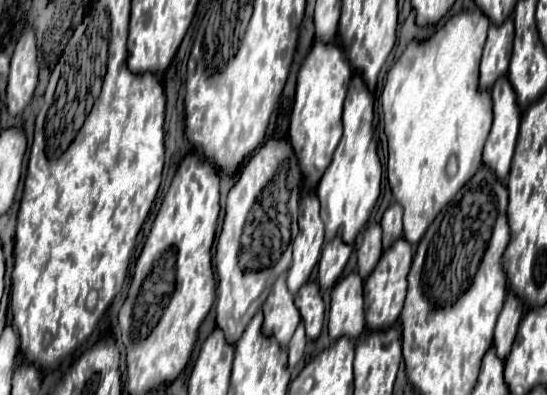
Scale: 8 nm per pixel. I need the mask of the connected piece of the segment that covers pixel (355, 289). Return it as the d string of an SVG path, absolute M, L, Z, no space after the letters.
M354 270L340 278L332 288L328 332L332 340L348 336L356 340L364 332L364 300L362 300L362 278Z

